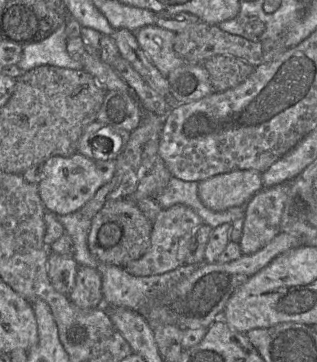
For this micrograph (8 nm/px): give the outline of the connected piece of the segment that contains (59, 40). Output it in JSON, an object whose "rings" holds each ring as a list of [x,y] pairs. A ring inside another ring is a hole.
{"rings":[[[63,24],[48,38],[40,42],[30,43],[22,46],[22,58],[16,64],[17,67],[24,72],[27,72],[41,65],[51,65],[61,68],[81,70],[82,69],[81,63],[78,61],[74,61],[67,53],[66,50],[67,37],[65,34],[65,28],[66,24]]]}

